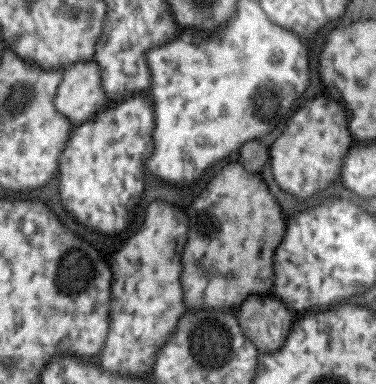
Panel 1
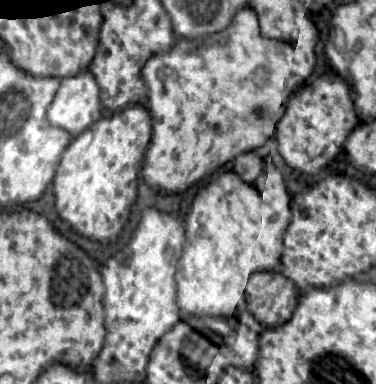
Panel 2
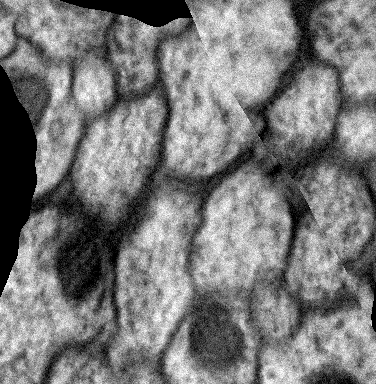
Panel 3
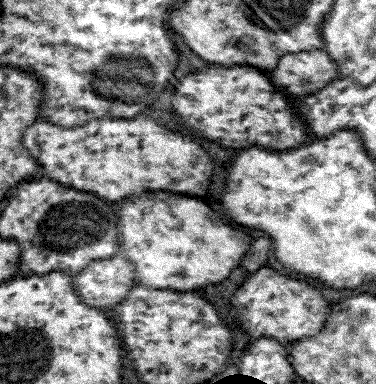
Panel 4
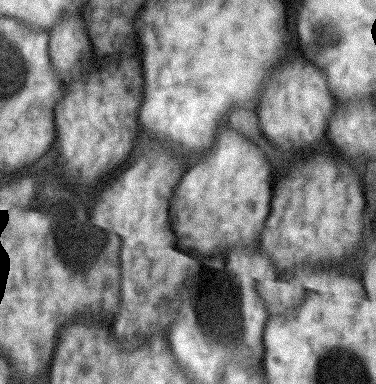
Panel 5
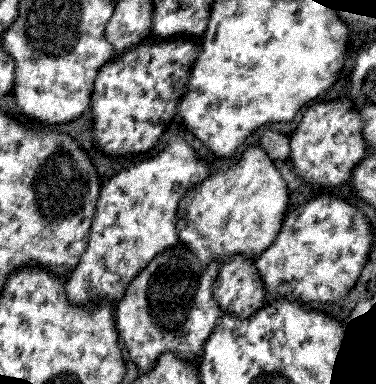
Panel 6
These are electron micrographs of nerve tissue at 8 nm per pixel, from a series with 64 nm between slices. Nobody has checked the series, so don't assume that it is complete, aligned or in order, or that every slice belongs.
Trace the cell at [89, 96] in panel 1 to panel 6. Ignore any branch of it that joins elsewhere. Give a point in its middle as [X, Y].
[131, 25]

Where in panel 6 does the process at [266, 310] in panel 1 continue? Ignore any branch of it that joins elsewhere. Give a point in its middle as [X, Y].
[238, 287]

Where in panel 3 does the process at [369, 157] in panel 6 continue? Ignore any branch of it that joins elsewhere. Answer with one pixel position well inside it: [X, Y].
[362, 133]

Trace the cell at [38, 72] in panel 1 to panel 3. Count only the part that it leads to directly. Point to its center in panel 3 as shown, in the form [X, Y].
[28, 95]

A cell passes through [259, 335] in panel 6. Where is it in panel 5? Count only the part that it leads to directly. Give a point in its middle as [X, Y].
[341, 356]

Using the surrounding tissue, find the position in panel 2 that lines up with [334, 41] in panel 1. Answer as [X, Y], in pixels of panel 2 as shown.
[339, 24]

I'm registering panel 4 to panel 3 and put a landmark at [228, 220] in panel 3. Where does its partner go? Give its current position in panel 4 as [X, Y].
[180, 224]

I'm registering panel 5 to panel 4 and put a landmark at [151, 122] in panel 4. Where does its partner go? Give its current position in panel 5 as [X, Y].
[99, 215]

